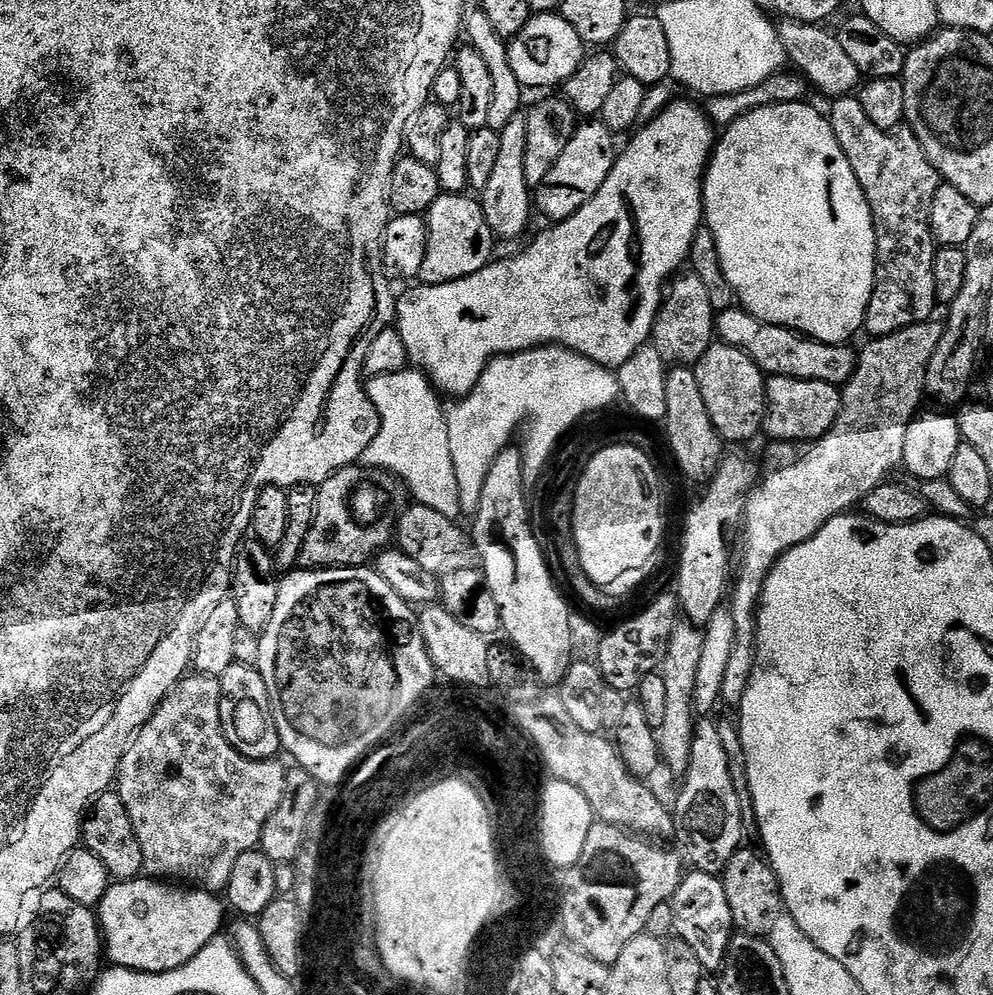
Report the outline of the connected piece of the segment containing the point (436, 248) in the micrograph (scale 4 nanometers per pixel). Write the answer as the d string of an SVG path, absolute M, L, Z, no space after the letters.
M441 194L428 207L428 241L426 242L426 258L422 258L422 270L418 277L420 284L445 284L458 278L466 278L470 274L478 274L493 259L492 242L494 235L487 224L486 214L479 199L471 200L468 194Z

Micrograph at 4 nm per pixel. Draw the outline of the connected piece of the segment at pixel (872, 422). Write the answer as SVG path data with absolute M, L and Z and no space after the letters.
M933 318L906 326L906 330L898 330L889 336L869 339L869 344L859 349L858 363L852 377L843 385L840 413L829 432L817 440L772 442L767 445L769 448L764 464L762 460L762 475L744 501L744 557L740 560L740 569L737 572L735 569L730 595L726 600L726 607L734 618L734 646L730 649L726 675L722 678L720 699L725 705L738 706L742 702L742 694L746 694L756 657L756 611L760 608L760 595L772 567L794 546L814 538L814 534L818 534L818 530L822 530L822 526L826 526L832 517L855 509L852 507L864 501L870 490L885 483L891 477L888 475L903 465L906 430L921 411L920 403L926 400L926 370L930 366L930 358L934 358L934 350L938 350L938 342L942 342L943 333L943 323Z

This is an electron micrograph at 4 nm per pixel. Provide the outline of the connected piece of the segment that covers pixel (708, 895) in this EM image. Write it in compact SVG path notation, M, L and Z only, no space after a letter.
M695 870L689 873L681 879L670 901L674 914L672 931L694 949L705 970L718 970L724 965L724 955L728 953L728 943L734 935L730 902L726 902L726 890L720 876Z

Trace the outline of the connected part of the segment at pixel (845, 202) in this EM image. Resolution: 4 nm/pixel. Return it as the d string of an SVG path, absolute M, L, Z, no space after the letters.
M808 102L762 106L758 110L750 110L742 118L738 118L738 122L723 129L713 147L712 158L704 174L704 224L714 234L726 282L730 282L739 307L754 318L774 326L791 328L801 336L807 336L809 340L827 344L847 345L848 339L856 331L859 333L863 329L866 310L870 306L870 298L876 285L876 235L872 211L866 202L866 194L862 194L862 186L858 186L858 178L854 178L854 170L850 170L850 162L846 162L846 154L842 154L842 146L838 146L838 138L834 138L834 130L823 111L811 108Z

